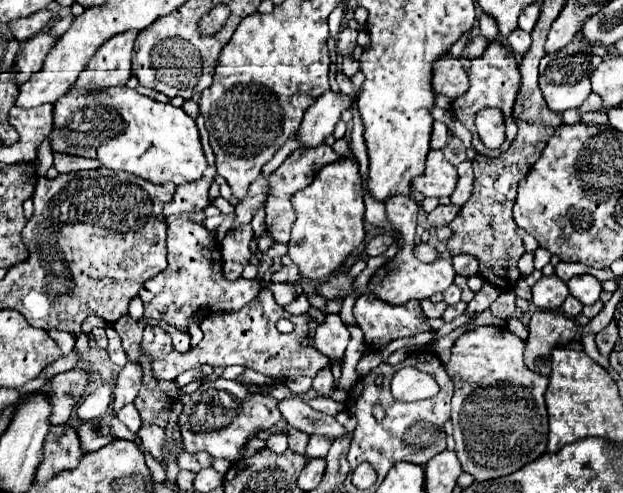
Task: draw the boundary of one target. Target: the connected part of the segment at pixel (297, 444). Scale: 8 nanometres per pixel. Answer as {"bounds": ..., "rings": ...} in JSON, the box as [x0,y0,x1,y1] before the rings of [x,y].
{"bounds":[287,428,309,456],"rings":[[[287,428],[287,434],[289,434],[289,448],[301,456],[305,456],[305,446],[307,446],[307,440],[309,440],[309,434],[305,432],[297,432],[293,428]]]}

